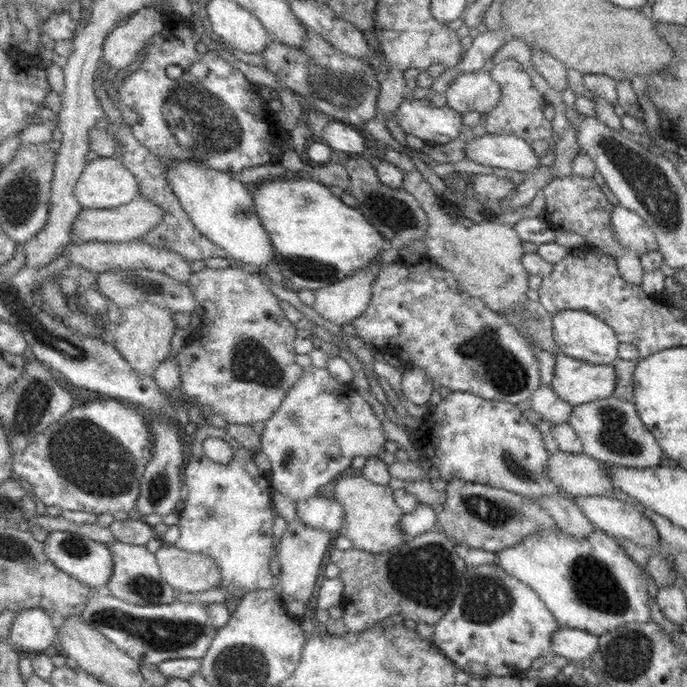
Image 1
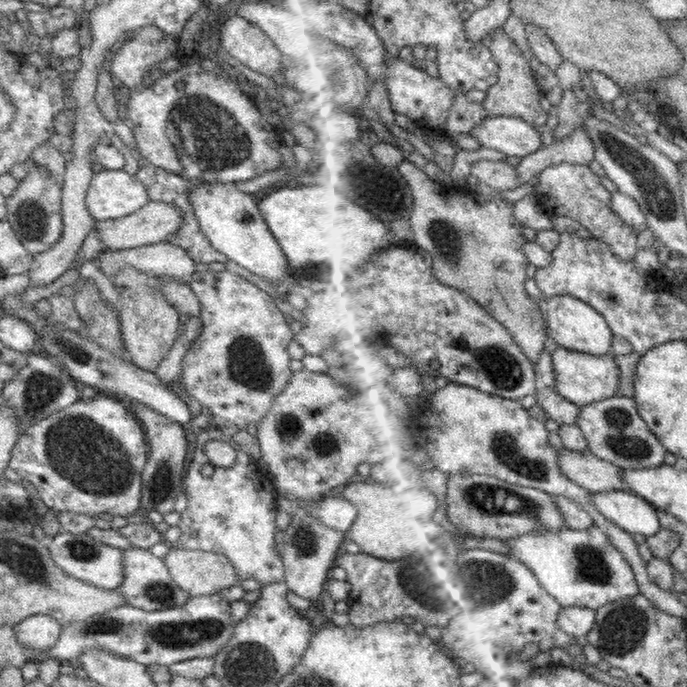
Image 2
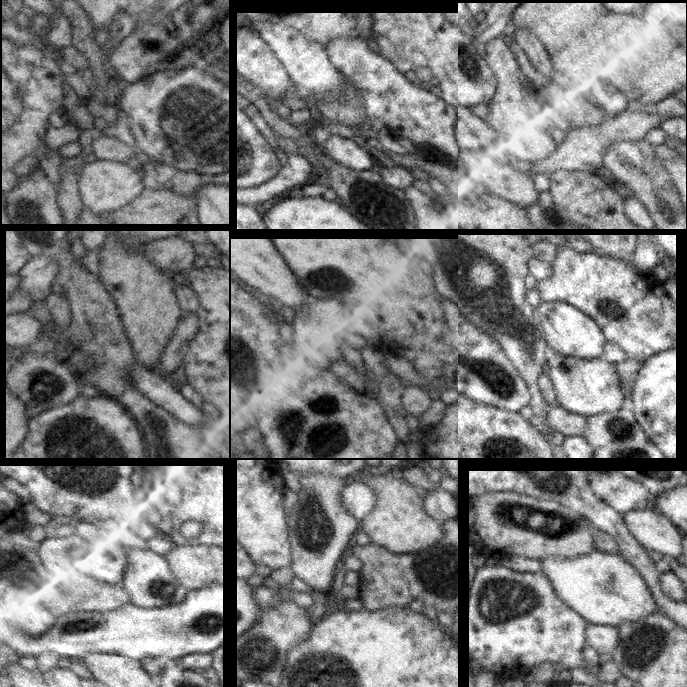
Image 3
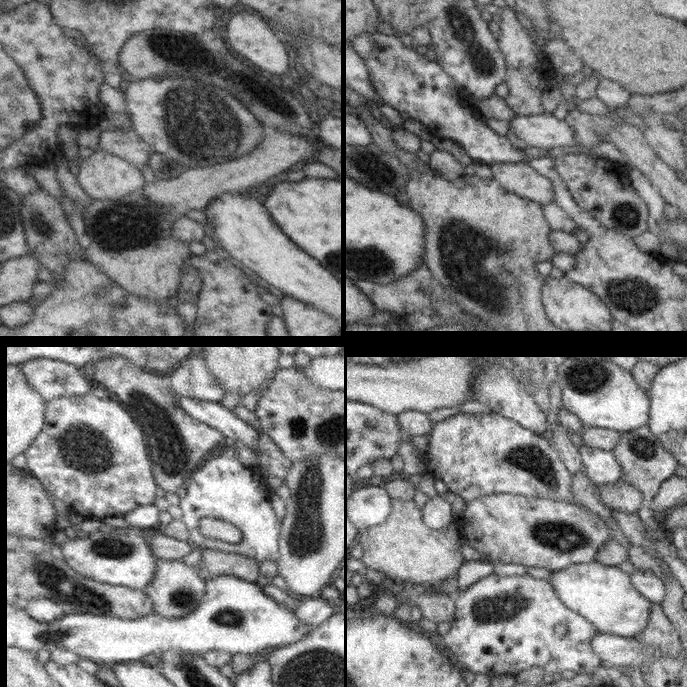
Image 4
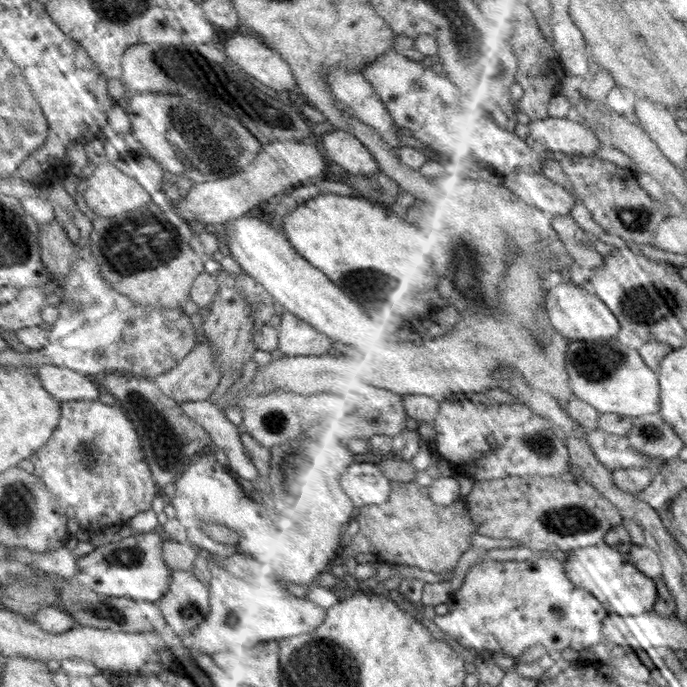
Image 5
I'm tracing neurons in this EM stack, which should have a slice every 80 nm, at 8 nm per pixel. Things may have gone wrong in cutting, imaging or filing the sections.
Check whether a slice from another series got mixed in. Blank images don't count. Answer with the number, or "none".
none

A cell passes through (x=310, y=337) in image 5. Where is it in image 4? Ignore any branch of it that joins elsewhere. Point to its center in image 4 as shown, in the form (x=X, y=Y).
(x=309, y=326)

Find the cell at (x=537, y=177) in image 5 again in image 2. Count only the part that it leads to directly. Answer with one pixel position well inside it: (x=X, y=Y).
(x=497, y=175)

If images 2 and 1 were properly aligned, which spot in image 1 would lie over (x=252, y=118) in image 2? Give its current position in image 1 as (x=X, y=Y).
(x=244, y=106)

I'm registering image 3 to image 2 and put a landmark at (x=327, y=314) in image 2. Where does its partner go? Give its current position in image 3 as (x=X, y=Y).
(x=321, y=324)

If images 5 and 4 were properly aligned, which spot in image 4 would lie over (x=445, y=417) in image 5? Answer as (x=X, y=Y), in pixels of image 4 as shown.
(x=439, y=434)

